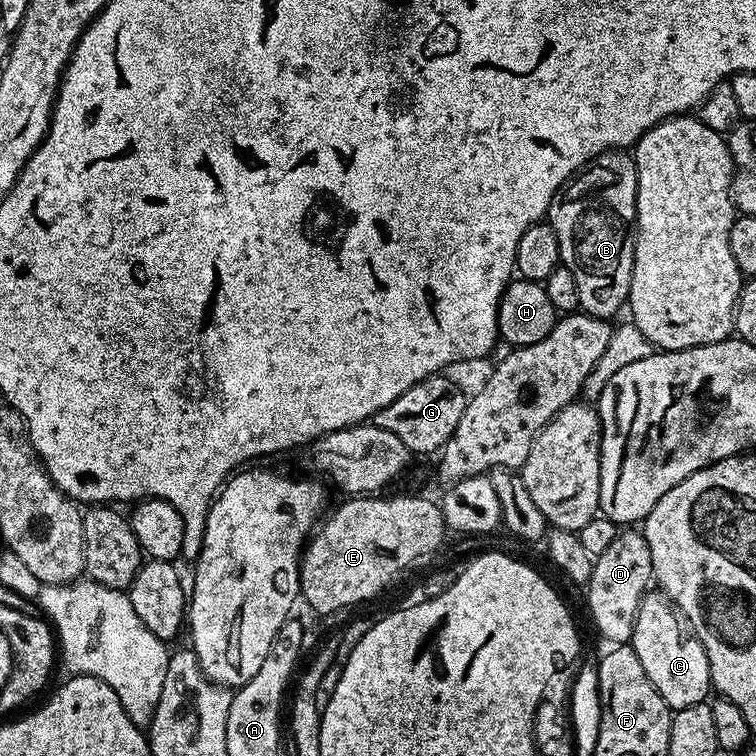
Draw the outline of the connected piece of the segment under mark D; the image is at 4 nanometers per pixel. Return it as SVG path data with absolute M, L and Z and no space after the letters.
M632 526L617 531L610 547L593 559L592 573L586 585L588 612L592 615L592 624L609 640L609 645L624 646L631 641L640 603L652 583L650 548L646 546L643 531Z

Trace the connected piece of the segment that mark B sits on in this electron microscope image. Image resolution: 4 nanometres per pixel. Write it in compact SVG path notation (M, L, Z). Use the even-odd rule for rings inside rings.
M627 151L603 152L591 164L576 173L548 207L547 223L558 234L560 262L574 274L578 282L579 311L586 316L611 321L612 315L628 303L630 278L636 245L636 162Z

